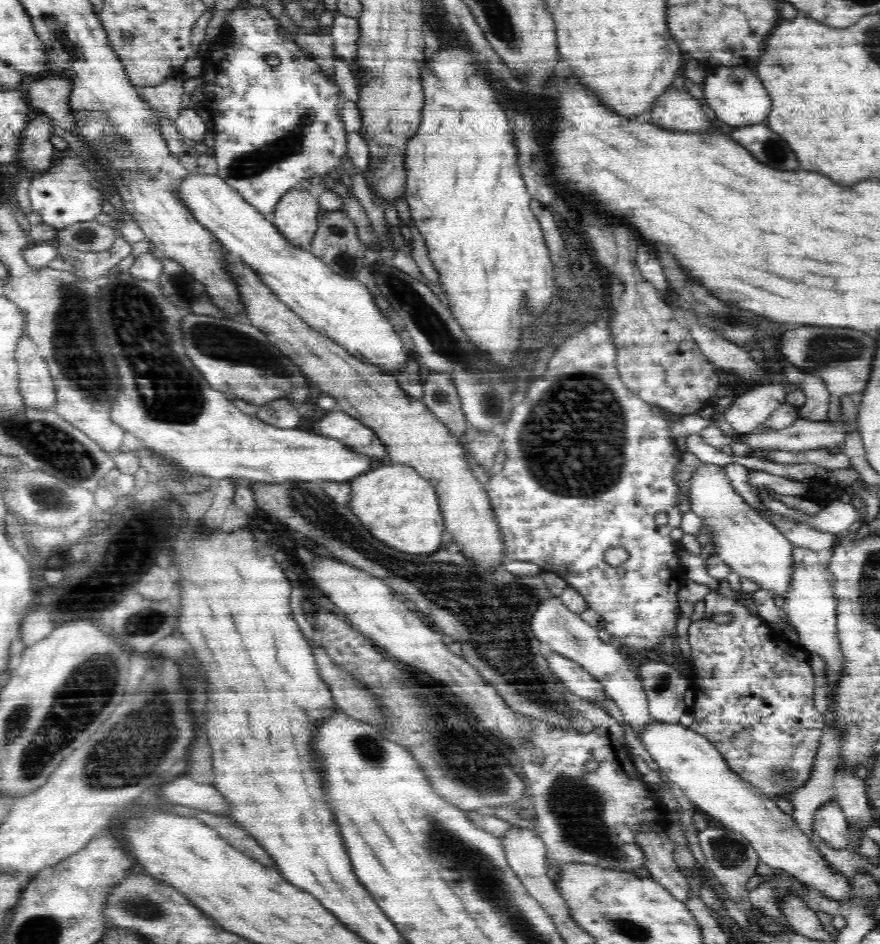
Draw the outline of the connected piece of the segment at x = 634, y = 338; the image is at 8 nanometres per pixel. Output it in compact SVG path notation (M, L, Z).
M611 222L609 227L612 228L612 234L616 238L618 250L620 250L611 278L613 282L618 279L624 286L624 293L613 305L614 316L609 318L607 326L613 343L617 345L616 363L620 377L648 405L680 416L697 414L698 410L710 405L714 392L720 386L718 375L716 375L717 368L706 358L705 354L702 354L687 328L678 324L674 319L673 310L664 302L662 295L654 289L654 285L644 281L636 267L638 240L634 238L634 232L630 231L628 227L615 226L615 222Z

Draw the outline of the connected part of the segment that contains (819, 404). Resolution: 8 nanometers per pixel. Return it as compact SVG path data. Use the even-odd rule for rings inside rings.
M784 366L781 373L787 378L787 382L798 387L806 395L808 403L807 414L812 422L826 421L830 402L830 393L823 380L800 370L798 367Z

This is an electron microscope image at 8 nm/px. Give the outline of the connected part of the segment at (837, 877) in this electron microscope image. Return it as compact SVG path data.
M650 719L649 724L640 737L652 760L670 782L682 789L698 811L708 813L721 821L725 828L745 836L758 853L762 868L786 871L799 883L835 902L847 904L852 900L856 886L850 878L824 857L822 850L798 828L798 822L778 809L774 799L745 778L738 777L710 740L679 722L668 724Z

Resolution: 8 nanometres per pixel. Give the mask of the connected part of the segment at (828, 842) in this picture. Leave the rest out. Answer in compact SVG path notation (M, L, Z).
M832 797L816 810L814 831L827 848L850 848L848 825L840 804Z

